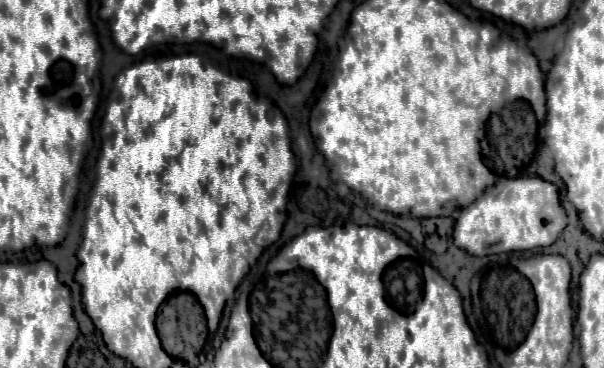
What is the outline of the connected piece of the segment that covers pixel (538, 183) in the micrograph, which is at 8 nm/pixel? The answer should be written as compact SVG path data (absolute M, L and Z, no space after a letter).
M502 178L476 202L460 210L454 224L454 244L472 256L488 256L496 250L534 250L556 242L566 226L566 212L558 200L558 188L540 178Z

